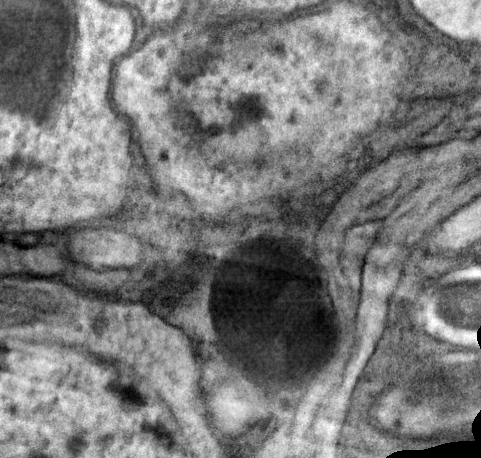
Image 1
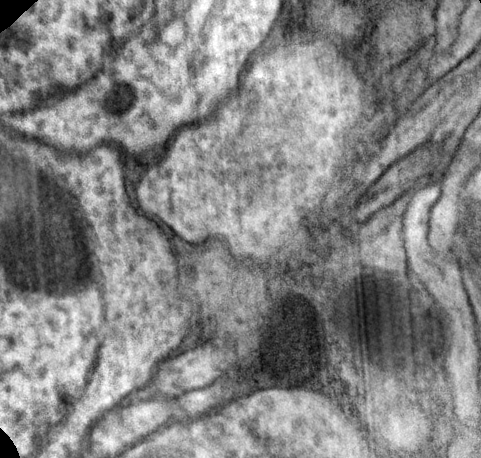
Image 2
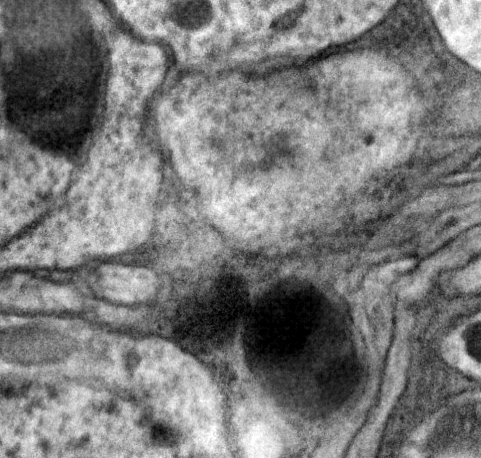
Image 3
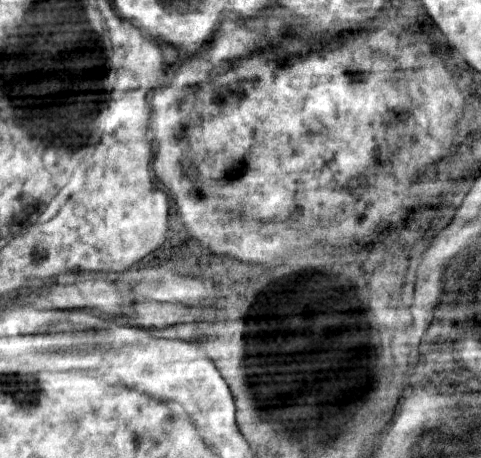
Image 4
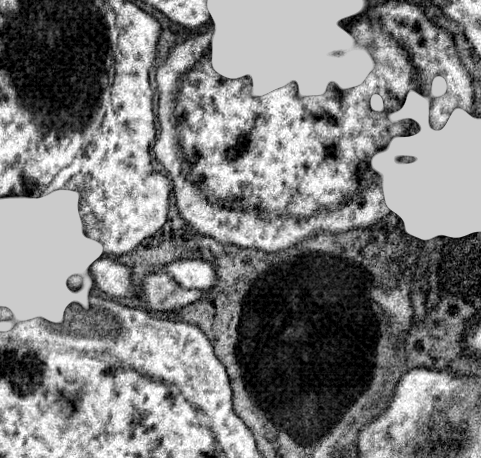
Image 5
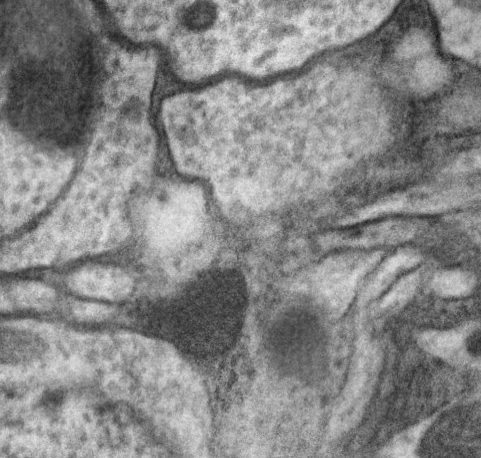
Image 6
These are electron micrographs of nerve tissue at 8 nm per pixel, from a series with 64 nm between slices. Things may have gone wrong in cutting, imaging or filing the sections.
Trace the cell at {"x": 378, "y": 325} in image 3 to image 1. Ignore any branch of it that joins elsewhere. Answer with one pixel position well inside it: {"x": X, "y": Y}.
{"x": 359, "y": 239}

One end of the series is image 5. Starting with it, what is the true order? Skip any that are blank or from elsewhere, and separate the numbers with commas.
5, 4, 1, 3, 2, 6

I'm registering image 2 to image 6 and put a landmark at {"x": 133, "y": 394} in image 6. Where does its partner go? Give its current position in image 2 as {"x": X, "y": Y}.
{"x": 270, "y": 452}

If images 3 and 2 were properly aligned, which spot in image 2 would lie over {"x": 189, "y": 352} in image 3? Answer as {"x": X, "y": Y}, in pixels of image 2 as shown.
{"x": 295, "y": 387}

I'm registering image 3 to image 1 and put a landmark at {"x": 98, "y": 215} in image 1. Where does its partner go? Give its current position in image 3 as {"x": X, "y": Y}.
{"x": 130, "y": 251}

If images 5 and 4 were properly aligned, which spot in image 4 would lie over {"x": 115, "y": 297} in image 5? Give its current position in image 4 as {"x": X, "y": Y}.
{"x": 117, "y": 315}

